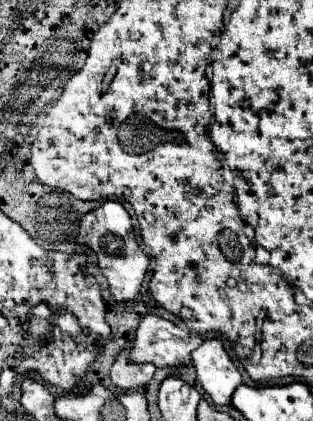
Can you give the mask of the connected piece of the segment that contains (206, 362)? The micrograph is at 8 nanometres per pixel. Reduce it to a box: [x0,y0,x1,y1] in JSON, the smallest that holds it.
[192,337,242,405]

